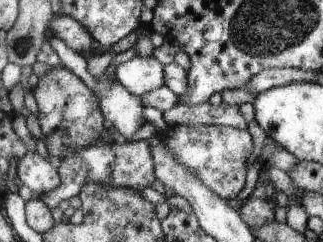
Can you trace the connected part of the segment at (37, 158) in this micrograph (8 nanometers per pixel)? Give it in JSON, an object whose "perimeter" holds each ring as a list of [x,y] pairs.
{"perimeter":[[[27,151],[18,162],[16,169],[20,181],[29,187],[35,195],[54,191],[60,186],[59,170],[50,165],[42,155]]]}

